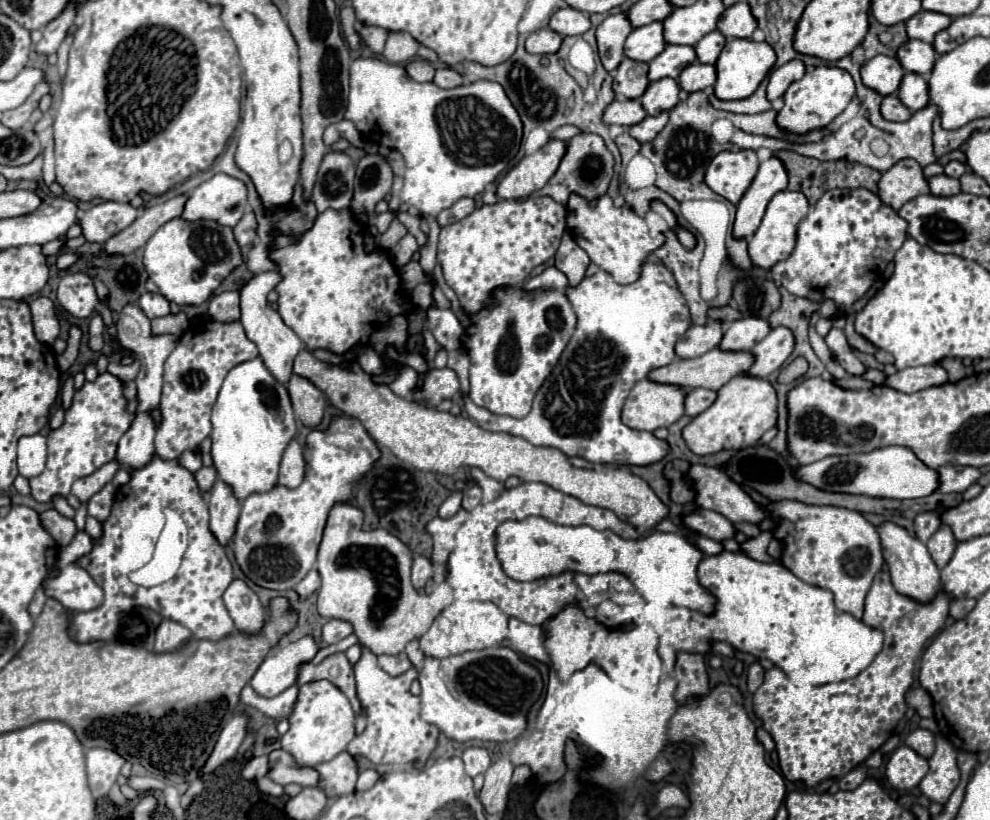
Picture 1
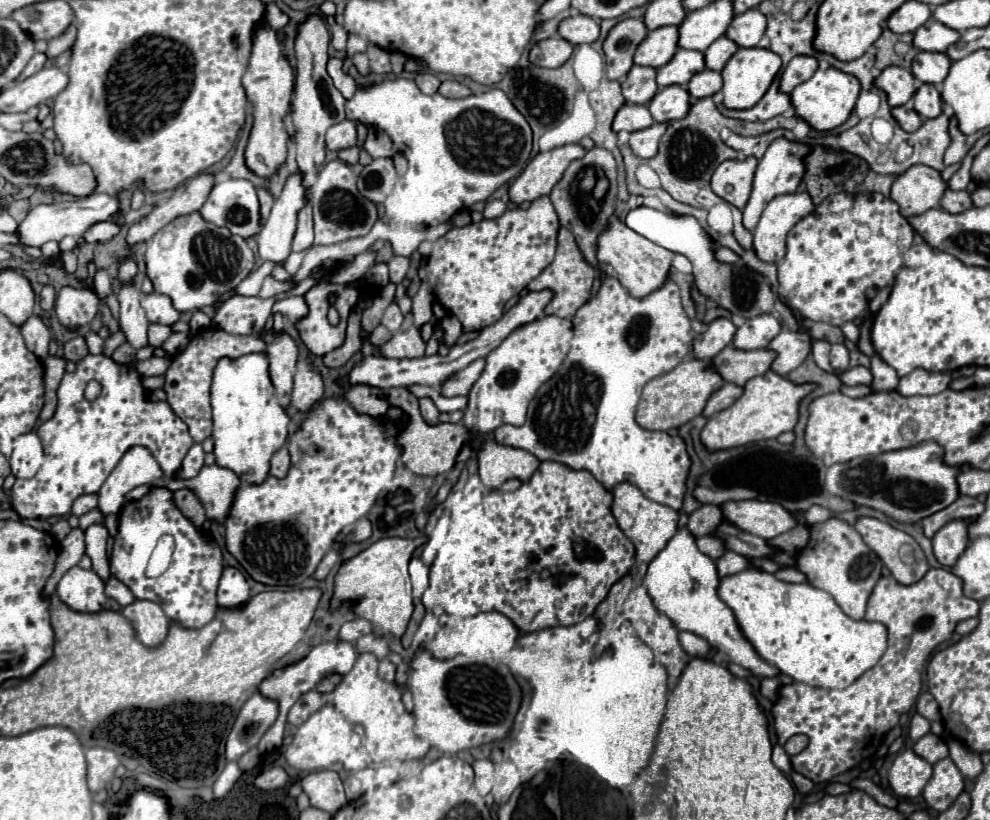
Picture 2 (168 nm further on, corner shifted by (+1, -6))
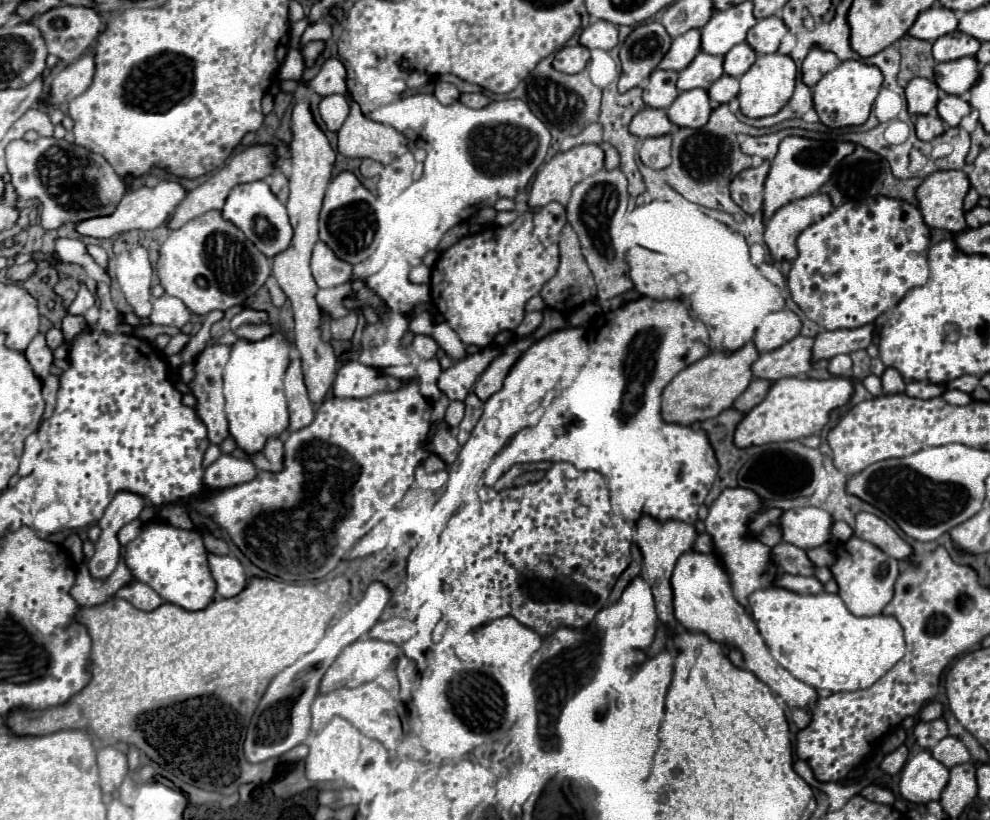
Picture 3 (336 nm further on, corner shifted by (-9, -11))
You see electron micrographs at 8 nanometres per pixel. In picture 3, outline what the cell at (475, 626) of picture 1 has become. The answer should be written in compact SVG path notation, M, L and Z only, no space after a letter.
M502 617L502 619L490 621L488 625L478 627L472 633L466 633L456 645L456 655L462 661L482 661L482 663L488 661L488 663L492 663L498 659L510 659L510 661L516 661L514 665L524 665L540 649L540 645L542 645L542 637L534 629L524 627L514 617Z

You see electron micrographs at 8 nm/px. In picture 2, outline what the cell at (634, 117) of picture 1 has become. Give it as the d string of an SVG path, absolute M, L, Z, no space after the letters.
M624 104L616 118L614 118L614 124L612 124L612 130L614 132L620 132L620 130L626 130L626 132L636 132L636 130L642 130L642 128L648 128L652 126L654 118L650 116L648 108L646 106L638 106L638 104Z

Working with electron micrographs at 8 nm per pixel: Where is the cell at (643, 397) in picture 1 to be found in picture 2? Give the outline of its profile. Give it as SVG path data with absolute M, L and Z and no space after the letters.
M688 358L680 362L672 372L658 376L644 386L636 408L636 422L646 430L666 432L666 430L680 428L692 418L700 416L708 396L720 386L722 386L722 378L718 376L718 372L708 370L708 362Z

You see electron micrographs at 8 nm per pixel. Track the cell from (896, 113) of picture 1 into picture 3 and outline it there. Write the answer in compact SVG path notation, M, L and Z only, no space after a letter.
M930 113L930 115L918 115L916 117L916 135L922 141L930 141L938 135L942 135L944 129L944 121L938 117L938 113Z

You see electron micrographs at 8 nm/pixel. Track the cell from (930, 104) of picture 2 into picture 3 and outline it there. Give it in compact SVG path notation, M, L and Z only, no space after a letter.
M942 95L940 101L938 101L938 107L936 107L940 119L944 123L948 123L950 127L958 127L960 125L960 119L970 115L972 107L970 103L964 99L964 97L958 97L958 95Z

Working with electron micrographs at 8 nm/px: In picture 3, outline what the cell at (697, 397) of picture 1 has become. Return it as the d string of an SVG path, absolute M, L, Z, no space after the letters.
M752 379L750 387L736 399L736 405L732 405L732 407L738 409L738 411L748 413L748 411L754 409L758 403L762 403L762 399L766 397L770 385L772 385L772 381L768 381L768 379Z

